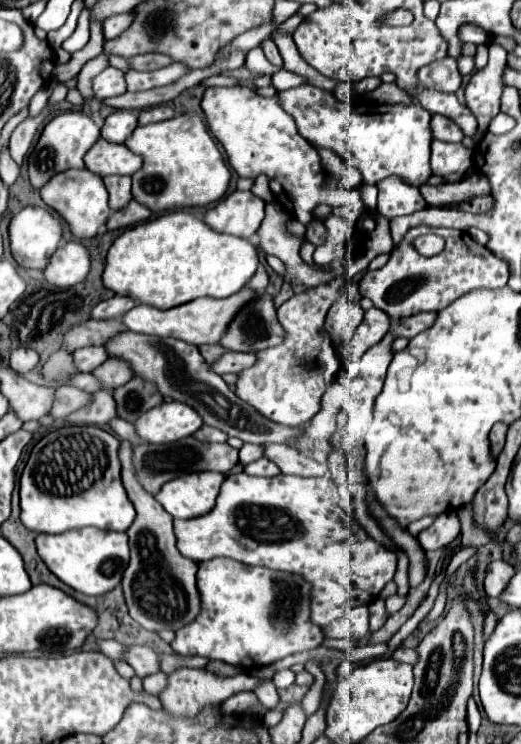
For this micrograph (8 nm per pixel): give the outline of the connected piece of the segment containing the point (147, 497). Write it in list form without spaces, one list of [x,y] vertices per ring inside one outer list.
[[[121,440],[119,460],[123,468],[121,470],[123,486],[137,510],[137,518],[127,530],[129,546],[131,546],[131,562],[123,574],[123,592],[125,592],[129,614],[135,622],[139,622],[143,628],[153,632],[165,628],[179,630],[181,626],[195,620],[195,616],[199,614],[199,592],[195,588],[197,562],[181,556],[181,552],[175,548],[175,532],[173,532],[171,516],[167,516],[167,512],[163,512],[155,496],[149,494],[139,484],[133,466],[131,442]]]

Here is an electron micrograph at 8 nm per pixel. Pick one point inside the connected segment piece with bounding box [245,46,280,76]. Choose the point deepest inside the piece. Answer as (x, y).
(256, 62)

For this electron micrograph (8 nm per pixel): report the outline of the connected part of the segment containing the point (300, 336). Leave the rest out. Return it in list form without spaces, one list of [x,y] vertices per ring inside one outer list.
[[[339,276],[333,282],[315,286],[311,290],[307,290],[303,294],[295,294],[291,300],[287,300],[277,310],[277,316],[283,318],[285,340],[275,348],[257,352],[257,362],[251,368],[237,374],[235,394],[243,402],[251,404],[261,416],[265,416],[277,424],[297,428],[297,426],[309,422],[321,410],[321,396],[327,390],[327,382],[325,382],[319,362],[317,362],[317,356],[325,342],[325,338],[321,336],[321,328],[323,328],[327,310],[341,296],[343,284],[345,284],[345,278]]]

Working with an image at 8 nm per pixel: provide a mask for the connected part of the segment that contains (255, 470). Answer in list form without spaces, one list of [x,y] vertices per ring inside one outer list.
[[[259,458],[259,460],[251,462],[251,464],[247,464],[245,466],[245,472],[249,476],[275,476],[281,470],[279,470],[279,466],[275,466],[275,462],[271,462],[267,458]]]

